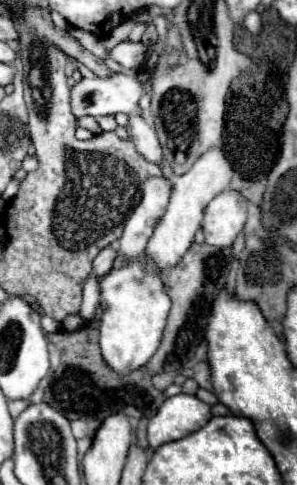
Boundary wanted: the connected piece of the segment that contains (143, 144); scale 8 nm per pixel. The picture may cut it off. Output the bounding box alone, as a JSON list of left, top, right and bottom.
[129,115,163,165]

